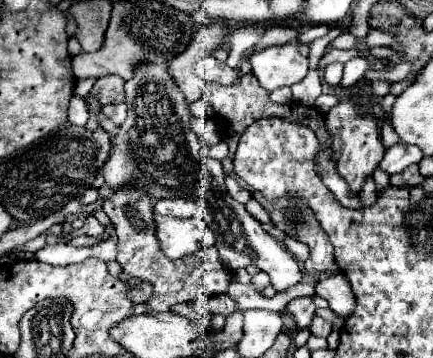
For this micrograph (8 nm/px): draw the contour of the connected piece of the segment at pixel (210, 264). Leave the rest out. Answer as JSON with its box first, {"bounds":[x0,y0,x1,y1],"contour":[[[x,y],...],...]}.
{"bounds":[103,187,233,315],"contour":[[[127,187],[113,193],[111,199],[105,199],[103,211],[111,219],[117,235],[117,261],[129,277],[137,277],[141,281],[149,281],[153,285],[153,295],[145,303],[149,307],[149,315],[169,311],[175,303],[193,303],[207,301],[211,297],[227,293],[227,287],[233,279],[233,271],[225,267],[219,259],[215,247],[201,249],[183,259],[171,261],[161,253],[159,241],[155,237],[155,221],[153,221],[153,201],[147,193]]]}

